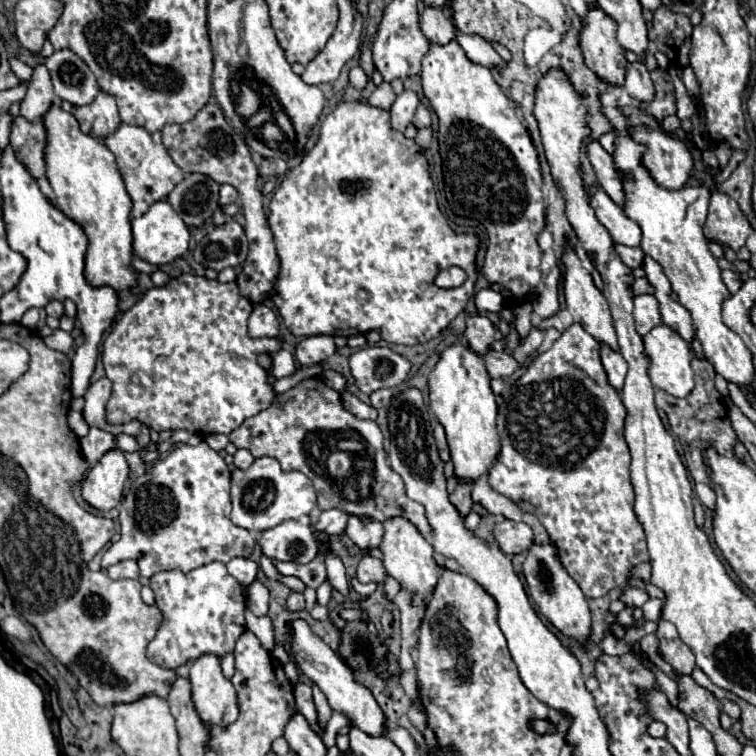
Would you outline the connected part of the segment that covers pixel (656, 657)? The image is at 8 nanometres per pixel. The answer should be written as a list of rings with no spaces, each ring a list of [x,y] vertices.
[[[646,634],[646,636],[640,640],[640,650],[642,650],[642,654],[644,654],[650,662],[654,662],[664,674],[668,674],[668,676],[674,678],[674,680],[680,680],[678,670],[676,670],[674,666],[670,666],[670,664],[662,658],[662,654],[660,654],[660,642],[658,642],[656,634]]]

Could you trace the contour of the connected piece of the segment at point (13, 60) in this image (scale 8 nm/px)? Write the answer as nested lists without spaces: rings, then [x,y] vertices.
[[[10,56],[10,58],[8,58],[8,62],[10,62],[12,72],[14,72],[20,80],[30,80],[30,78],[32,78],[32,68],[30,68],[28,64],[24,64],[24,62],[22,62],[22,60],[18,60],[16,56]]]

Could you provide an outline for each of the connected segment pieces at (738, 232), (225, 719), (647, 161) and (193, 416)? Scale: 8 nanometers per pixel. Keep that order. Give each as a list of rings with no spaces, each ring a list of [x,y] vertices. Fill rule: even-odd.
[[[714,190],[710,198],[708,220],[704,224],[704,236],[708,240],[718,242],[722,248],[728,246],[738,252],[752,232],[754,230],[750,222],[746,220],[744,212],[738,208],[734,198],[720,190]]]
[[[206,654],[192,662],[190,684],[194,706],[206,728],[226,728],[238,720],[238,694],[234,684],[224,678],[218,658]]]
[[[646,124],[634,126],[630,136],[634,142],[646,146],[642,164],[656,184],[666,190],[678,190],[688,182],[694,162],[686,142]]]
[[[180,274],[164,286],[150,288],[142,300],[124,312],[104,340],[102,362],[106,376],[116,384],[106,406],[106,422],[126,424],[140,420],[156,432],[182,428],[198,436],[208,436],[230,434],[246,418],[266,410],[274,402],[276,390],[268,382],[266,370],[258,364],[258,356],[262,352],[276,354],[282,342],[278,338],[250,338],[246,328],[250,312],[252,302],[240,294],[236,282],[222,284],[196,274]]]

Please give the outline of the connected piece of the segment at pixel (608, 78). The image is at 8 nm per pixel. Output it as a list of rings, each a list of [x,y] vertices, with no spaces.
[[[600,8],[588,12],[586,24],[580,32],[580,50],[586,66],[604,82],[612,86],[624,84],[628,60],[624,56],[624,48],[616,40],[614,20],[608,18]]]

